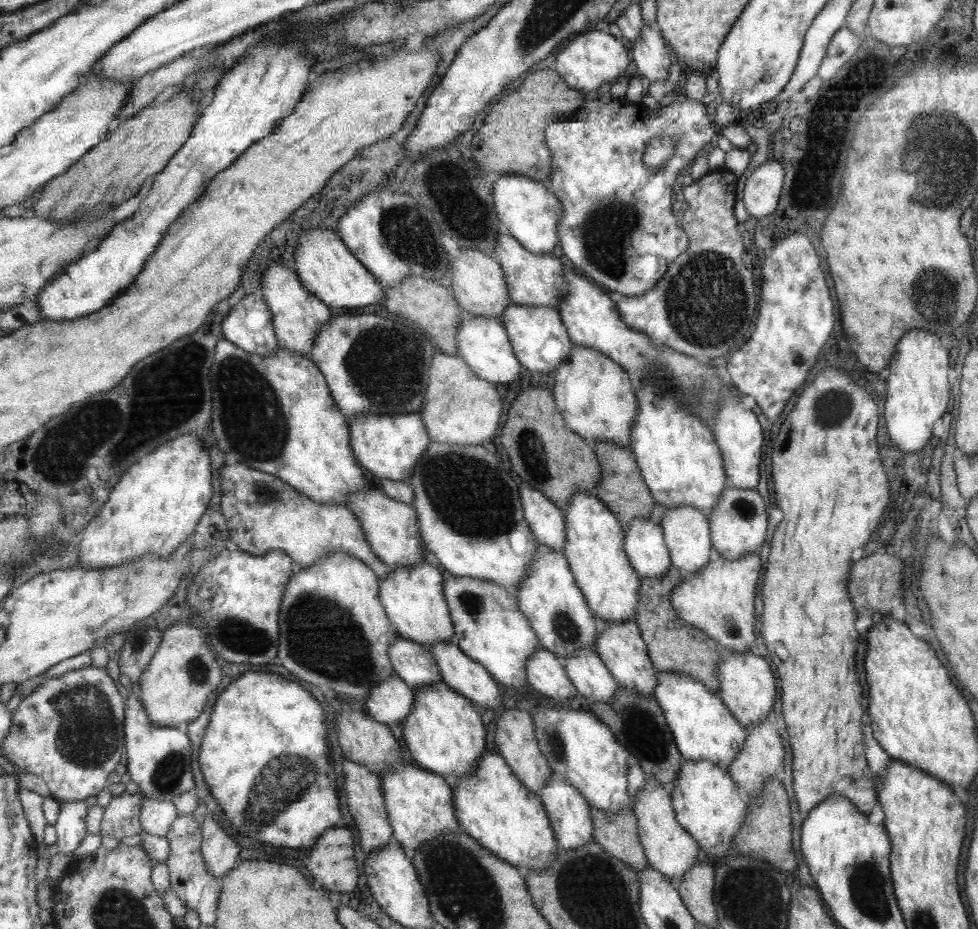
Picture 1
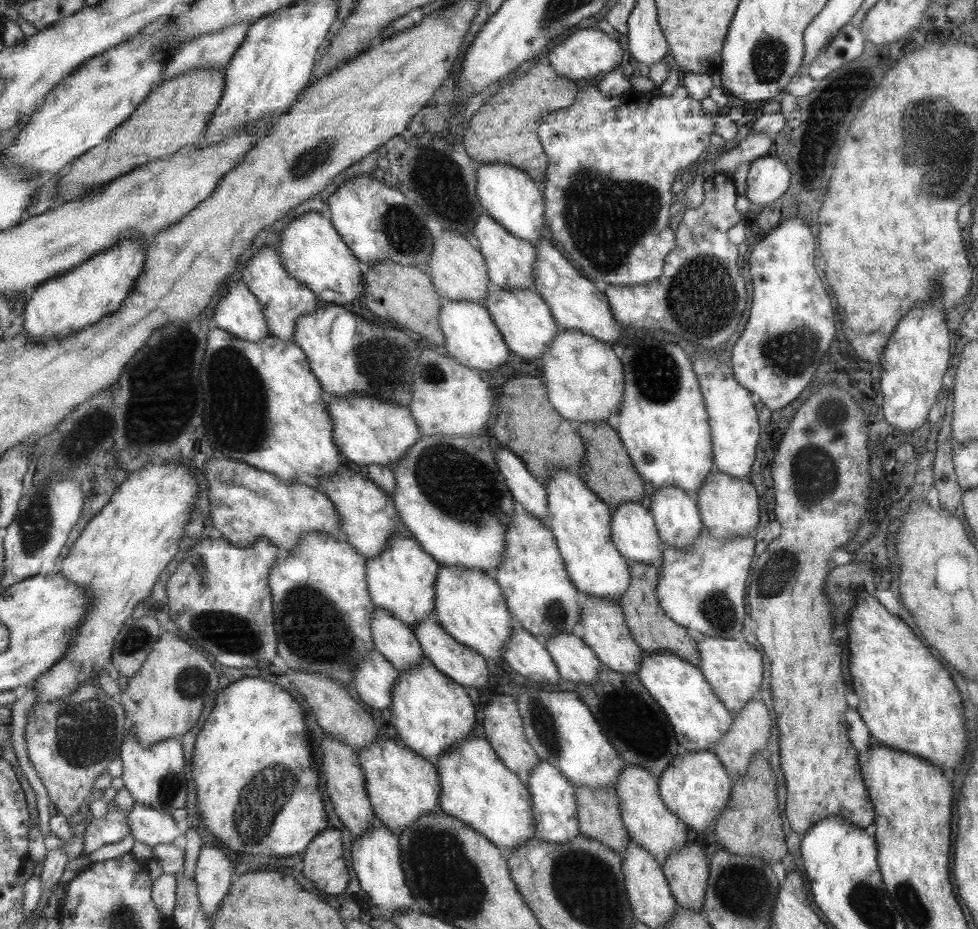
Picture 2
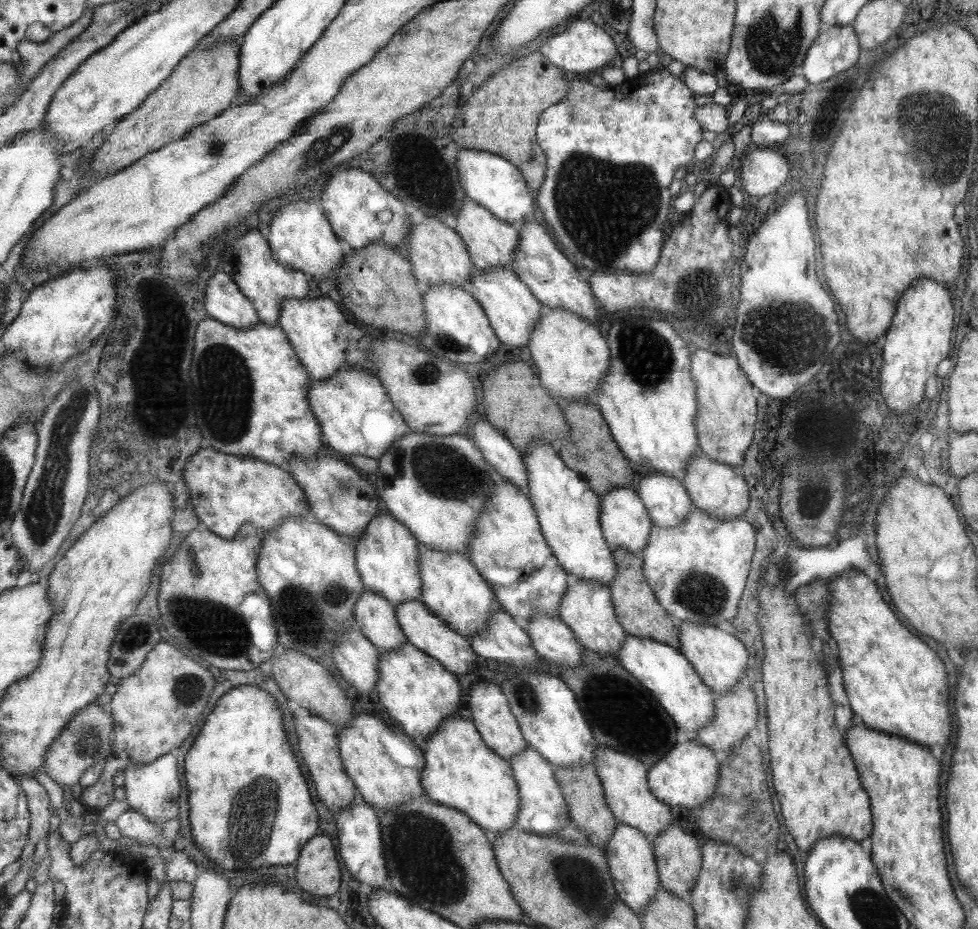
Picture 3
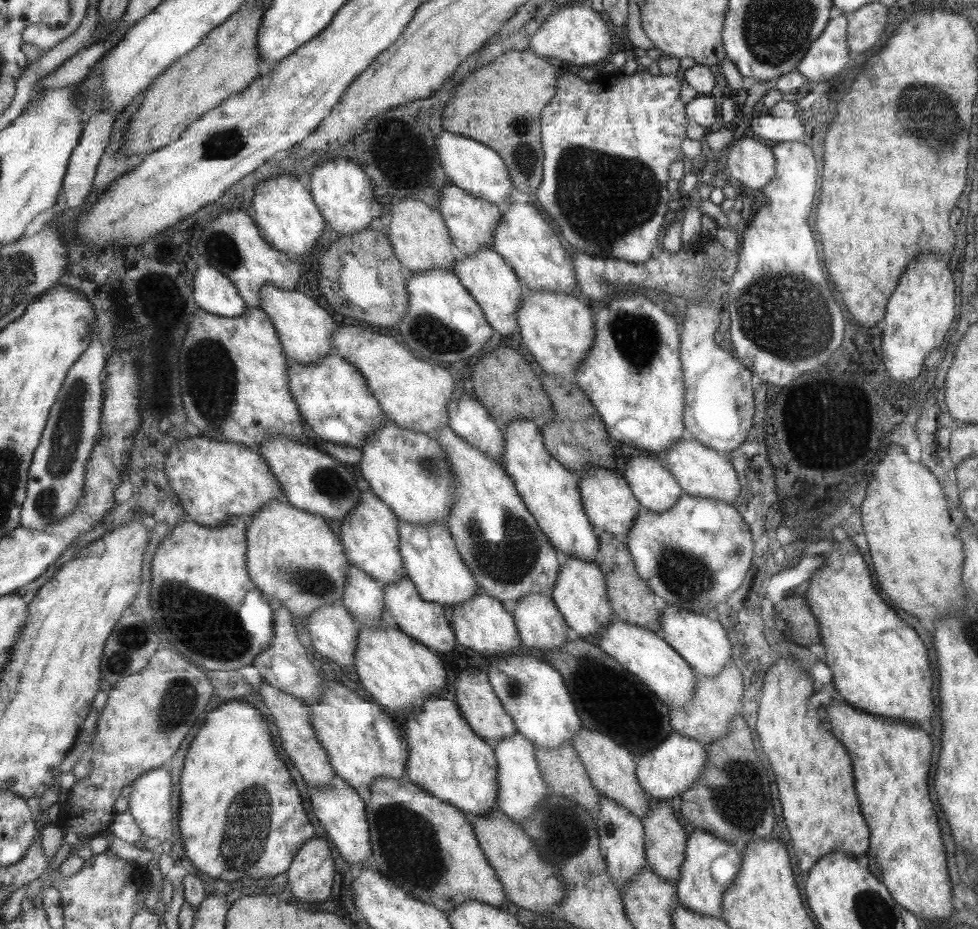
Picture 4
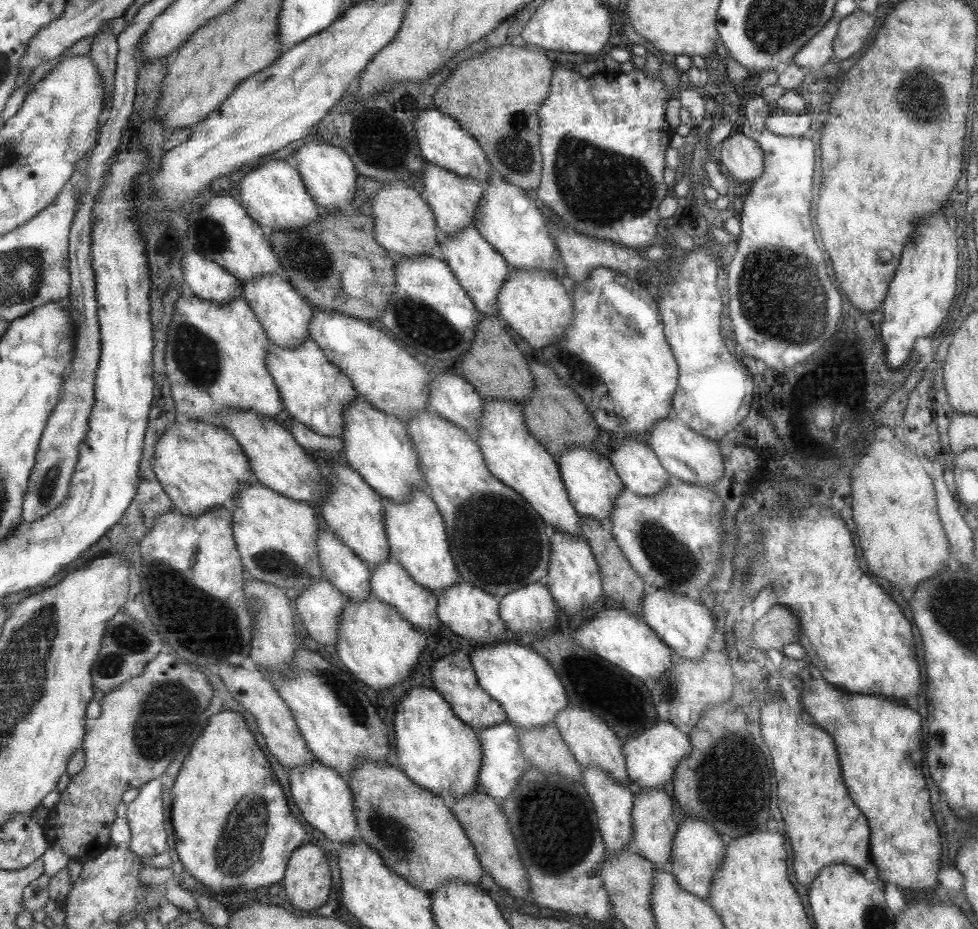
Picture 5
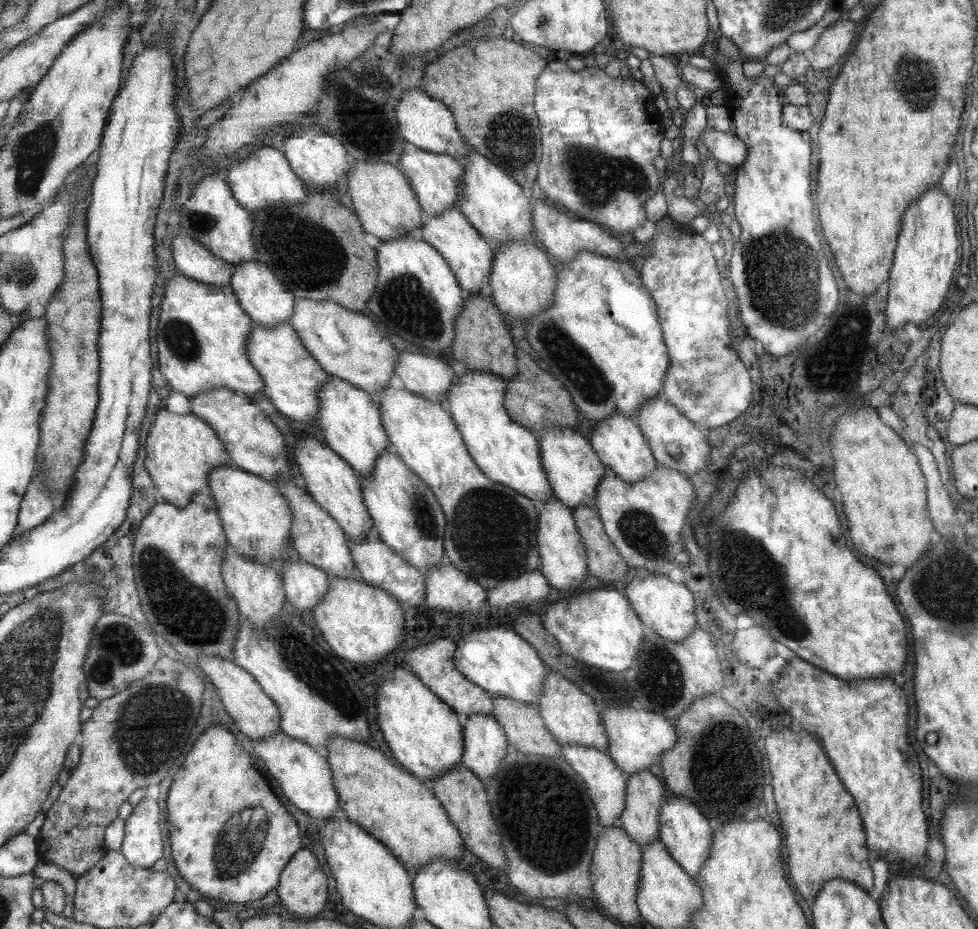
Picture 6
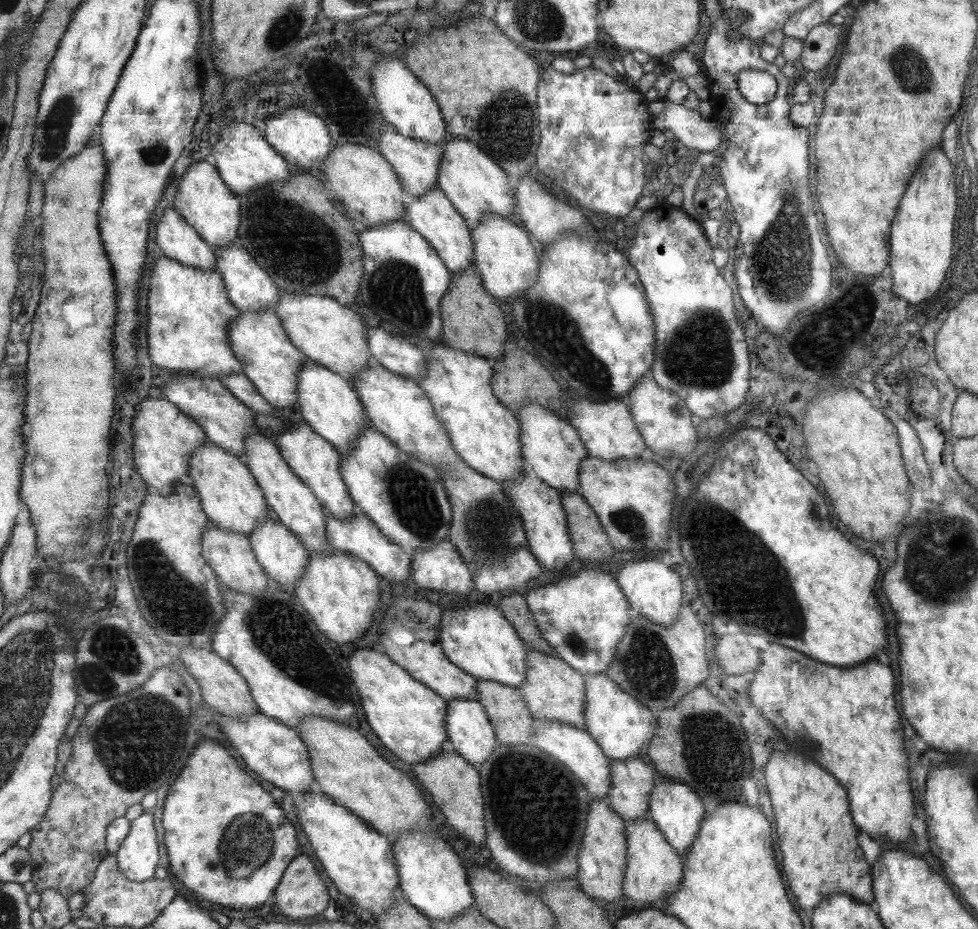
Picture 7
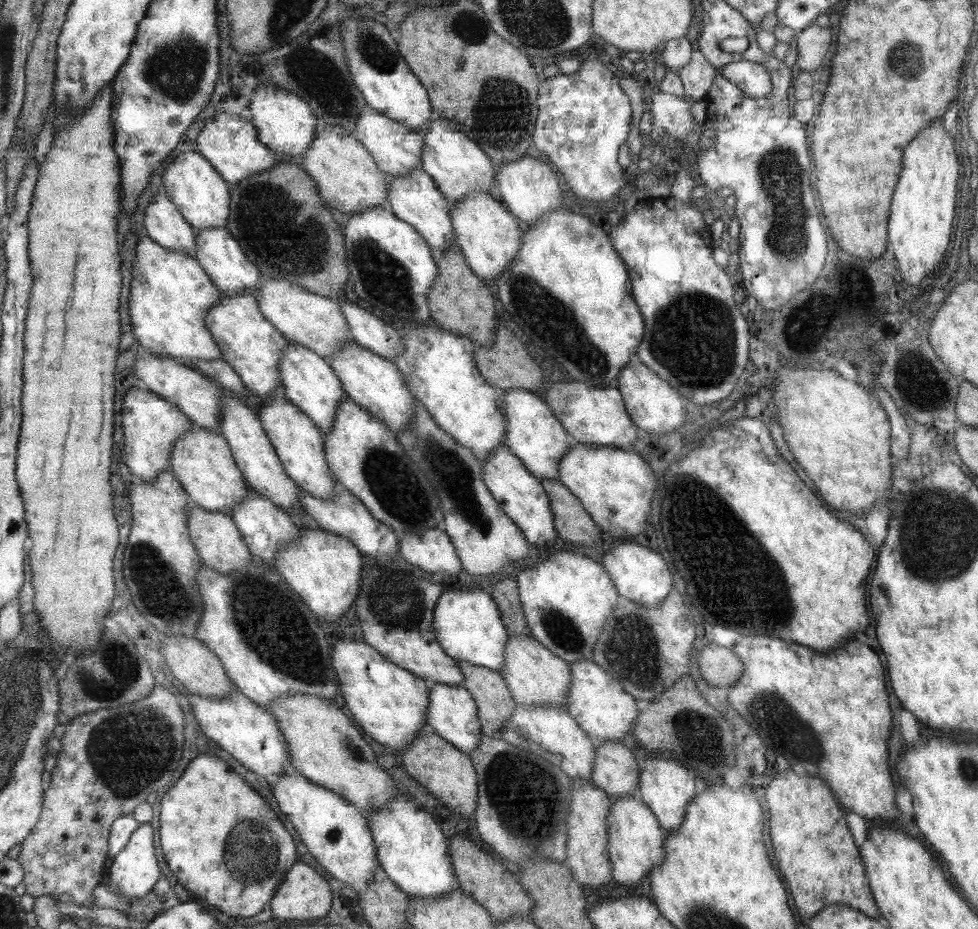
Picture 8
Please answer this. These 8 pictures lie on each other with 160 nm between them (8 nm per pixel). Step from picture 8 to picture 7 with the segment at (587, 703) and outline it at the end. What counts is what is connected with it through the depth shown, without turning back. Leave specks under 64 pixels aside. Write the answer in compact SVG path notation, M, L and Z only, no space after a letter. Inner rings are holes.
M595 674L589 676L584 682L586 688L585 713L586 731L604 751L605 756L610 760L626 760L635 758L637 750L649 745L650 740L658 730L658 720L655 713L650 711L644 704L639 703L635 698L621 692L615 682Z

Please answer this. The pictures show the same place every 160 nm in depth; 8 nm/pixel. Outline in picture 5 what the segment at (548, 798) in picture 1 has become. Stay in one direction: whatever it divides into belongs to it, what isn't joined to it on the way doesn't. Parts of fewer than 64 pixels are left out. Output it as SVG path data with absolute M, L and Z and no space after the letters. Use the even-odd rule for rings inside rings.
M503 722L478 730L478 735L484 748L484 764L480 774L481 789L491 795L497 803L503 804L503 801L514 793L516 782L524 776L528 766L518 742L517 730L512 722Z

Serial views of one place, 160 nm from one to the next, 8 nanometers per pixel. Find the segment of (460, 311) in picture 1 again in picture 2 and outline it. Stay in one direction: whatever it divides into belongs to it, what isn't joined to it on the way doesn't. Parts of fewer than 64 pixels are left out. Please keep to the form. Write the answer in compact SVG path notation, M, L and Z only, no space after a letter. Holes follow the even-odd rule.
M392 260L378 262L366 267L364 271L366 284L365 304L373 314L405 324L407 328L427 336L427 342L435 342L437 349L445 349L447 337L441 326L441 311L444 308L445 296L438 292L432 276L414 266L399 264Z

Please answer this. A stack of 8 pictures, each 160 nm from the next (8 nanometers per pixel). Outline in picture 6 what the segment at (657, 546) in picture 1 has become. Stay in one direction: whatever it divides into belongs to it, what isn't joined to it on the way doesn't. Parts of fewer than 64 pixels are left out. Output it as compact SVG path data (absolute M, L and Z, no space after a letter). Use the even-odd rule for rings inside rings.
M544 428L536 435L539 442L541 462L550 482L555 498L572 511L578 506L596 509L596 493L598 484L607 468L592 449L591 442L576 429Z

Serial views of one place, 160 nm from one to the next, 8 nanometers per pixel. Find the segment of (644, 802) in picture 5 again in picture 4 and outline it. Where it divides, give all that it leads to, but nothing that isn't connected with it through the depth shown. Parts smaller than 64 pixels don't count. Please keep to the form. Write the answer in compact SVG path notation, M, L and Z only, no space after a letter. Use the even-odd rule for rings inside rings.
M651 800L648 814L641 818L641 822L644 825L644 853L648 862L647 868L660 875L663 880L675 885L682 873L687 836L673 816L673 807L675 807L673 803Z

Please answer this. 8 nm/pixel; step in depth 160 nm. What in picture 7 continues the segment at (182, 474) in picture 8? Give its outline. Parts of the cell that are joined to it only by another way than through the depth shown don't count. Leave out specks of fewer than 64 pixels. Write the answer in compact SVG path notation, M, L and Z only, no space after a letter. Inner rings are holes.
M209 442L196 450L192 456L189 476L200 492L208 518L227 533L251 535L259 524L265 523L270 515L275 515L264 490L245 460L217 444Z

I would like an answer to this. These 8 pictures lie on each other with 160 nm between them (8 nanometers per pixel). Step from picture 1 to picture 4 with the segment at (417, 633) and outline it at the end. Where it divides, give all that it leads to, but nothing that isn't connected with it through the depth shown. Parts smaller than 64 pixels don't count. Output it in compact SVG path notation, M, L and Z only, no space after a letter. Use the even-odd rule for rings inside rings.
M373 491L362 494L358 508L343 523L336 526L336 531L343 541L349 562L364 570L371 578L375 578L379 584L389 587L399 583L403 578L408 578L401 556L399 519L392 507Z

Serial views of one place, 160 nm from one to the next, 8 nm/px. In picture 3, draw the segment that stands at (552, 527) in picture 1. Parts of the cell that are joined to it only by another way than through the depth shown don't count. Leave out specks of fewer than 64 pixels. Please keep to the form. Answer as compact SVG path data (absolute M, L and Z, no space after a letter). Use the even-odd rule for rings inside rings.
M479 418L472 422L466 432L476 442L485 458L498 474L527 494L527 471L520 452L511 439L488 420Z

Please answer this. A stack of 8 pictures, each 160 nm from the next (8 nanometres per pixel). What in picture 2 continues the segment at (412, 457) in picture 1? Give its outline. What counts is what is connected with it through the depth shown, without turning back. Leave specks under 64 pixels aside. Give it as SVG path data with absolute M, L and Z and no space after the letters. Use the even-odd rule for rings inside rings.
M362 394L347 398L328 396L328 400L328 409L336 424L337 446L341 454L358 465L380 464L395 468L423 436L412 410L407 406Z

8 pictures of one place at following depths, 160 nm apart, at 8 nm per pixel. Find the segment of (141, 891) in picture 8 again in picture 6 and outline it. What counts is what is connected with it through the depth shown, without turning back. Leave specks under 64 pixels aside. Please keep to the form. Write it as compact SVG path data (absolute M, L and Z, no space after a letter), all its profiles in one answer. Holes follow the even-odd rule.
M144 797L134 808L133 815L126 820L126 835L121 851L133 866L151 868L157 860L164 858L164 838L159 803L158 799Z

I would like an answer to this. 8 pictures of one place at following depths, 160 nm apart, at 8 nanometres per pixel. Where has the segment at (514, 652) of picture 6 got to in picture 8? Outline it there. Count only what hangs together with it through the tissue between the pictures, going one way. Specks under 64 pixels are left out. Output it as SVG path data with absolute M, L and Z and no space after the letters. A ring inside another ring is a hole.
M447 590L447 594L444 592L438 602L435 626L441 646L455 661L484 666L499 673L504 670L510 632L505 626L500 606L492 595L483 590Z

